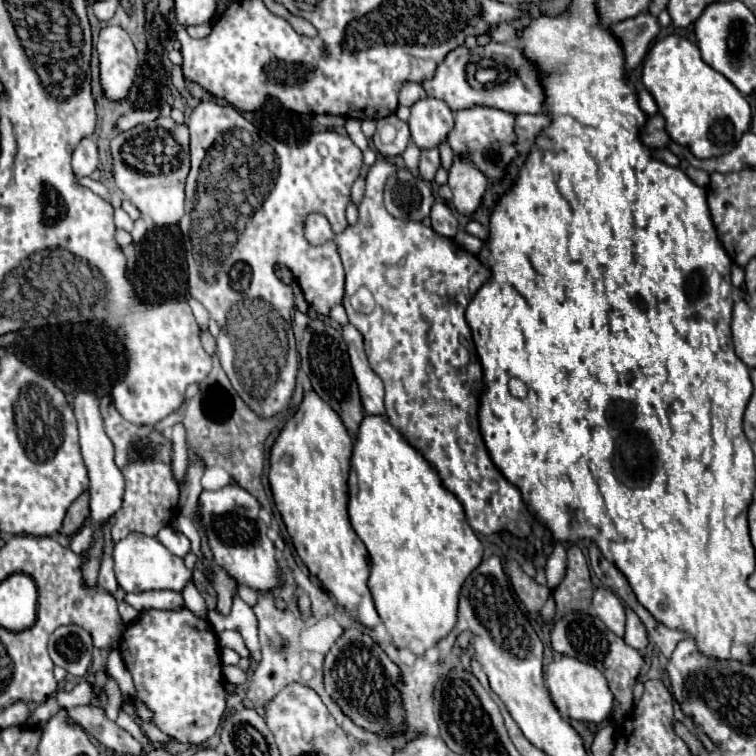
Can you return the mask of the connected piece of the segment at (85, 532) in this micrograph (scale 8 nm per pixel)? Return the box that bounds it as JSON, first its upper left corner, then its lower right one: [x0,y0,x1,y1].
[70,523,98,554]

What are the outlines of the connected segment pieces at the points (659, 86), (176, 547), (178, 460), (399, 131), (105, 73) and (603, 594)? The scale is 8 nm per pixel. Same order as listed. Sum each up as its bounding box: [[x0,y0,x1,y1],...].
[[642,36,750,158],[156,526,190,556],[172,424,188,484],[374,114,410,158],[96,26,138,100],[592,588,626,638]]

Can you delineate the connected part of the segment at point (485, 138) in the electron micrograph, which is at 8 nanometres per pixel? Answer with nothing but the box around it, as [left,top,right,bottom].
[448,108,518,184]

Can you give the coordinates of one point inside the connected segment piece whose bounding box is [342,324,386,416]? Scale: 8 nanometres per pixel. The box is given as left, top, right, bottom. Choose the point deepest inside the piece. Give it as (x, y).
(371, 388)

